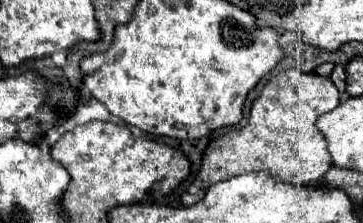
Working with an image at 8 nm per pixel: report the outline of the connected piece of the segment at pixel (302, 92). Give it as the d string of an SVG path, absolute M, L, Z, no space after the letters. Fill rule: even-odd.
M298 68L274 76L254 100L248 124L240 130L226 132L208 144L200 176L196 176L186 194L182 194L182 204L190 206L202 200L214 182L254 170L268 170L272 176L296 186L316 184L332 166L324 138L316 128L316 118L334 110L338 104L340 92L330 78L322 78L314 72L306 74Z

